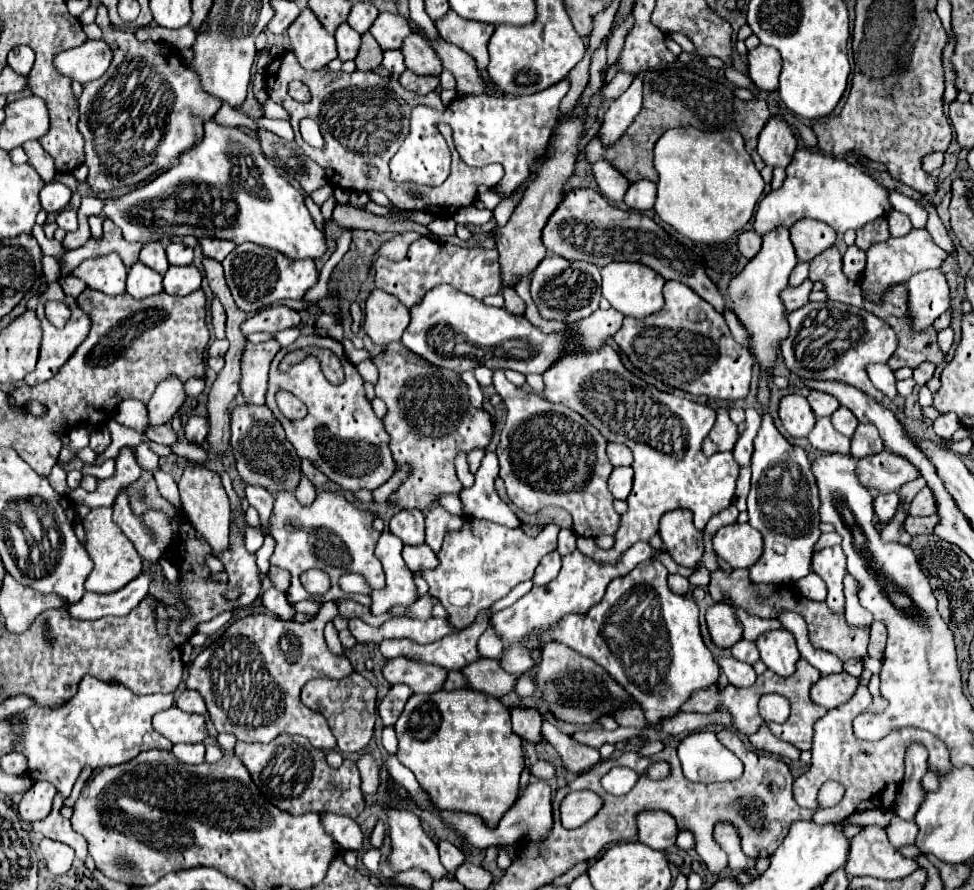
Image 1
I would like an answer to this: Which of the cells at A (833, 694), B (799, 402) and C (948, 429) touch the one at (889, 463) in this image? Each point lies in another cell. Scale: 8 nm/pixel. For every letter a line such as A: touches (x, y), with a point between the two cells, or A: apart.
A: apart
B: apart
C: apart

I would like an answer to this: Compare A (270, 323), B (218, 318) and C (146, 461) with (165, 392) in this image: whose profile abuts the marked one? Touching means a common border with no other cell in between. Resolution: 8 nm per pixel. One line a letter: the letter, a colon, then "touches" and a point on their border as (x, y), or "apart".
A: apart
B: apart
C: apart

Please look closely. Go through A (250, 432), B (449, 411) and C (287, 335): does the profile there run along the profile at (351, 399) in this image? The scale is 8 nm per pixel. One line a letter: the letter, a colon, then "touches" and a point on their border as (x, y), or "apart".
A: touches (283, 430)
B: touches (389, 444)
C: touches (291, 344)

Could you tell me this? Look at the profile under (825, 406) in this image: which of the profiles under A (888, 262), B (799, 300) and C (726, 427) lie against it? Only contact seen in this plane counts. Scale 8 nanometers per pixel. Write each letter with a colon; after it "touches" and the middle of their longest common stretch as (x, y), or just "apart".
A: apart
B: apart
C: apart

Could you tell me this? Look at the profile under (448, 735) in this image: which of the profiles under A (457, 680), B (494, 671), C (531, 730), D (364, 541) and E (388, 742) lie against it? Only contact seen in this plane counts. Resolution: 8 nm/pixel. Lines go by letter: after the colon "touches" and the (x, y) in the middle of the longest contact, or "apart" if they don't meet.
A: touches (453, 689)
B: touches (482, 692)
C: touches (512, 727)
D: apart
E: touches (397, 739)

